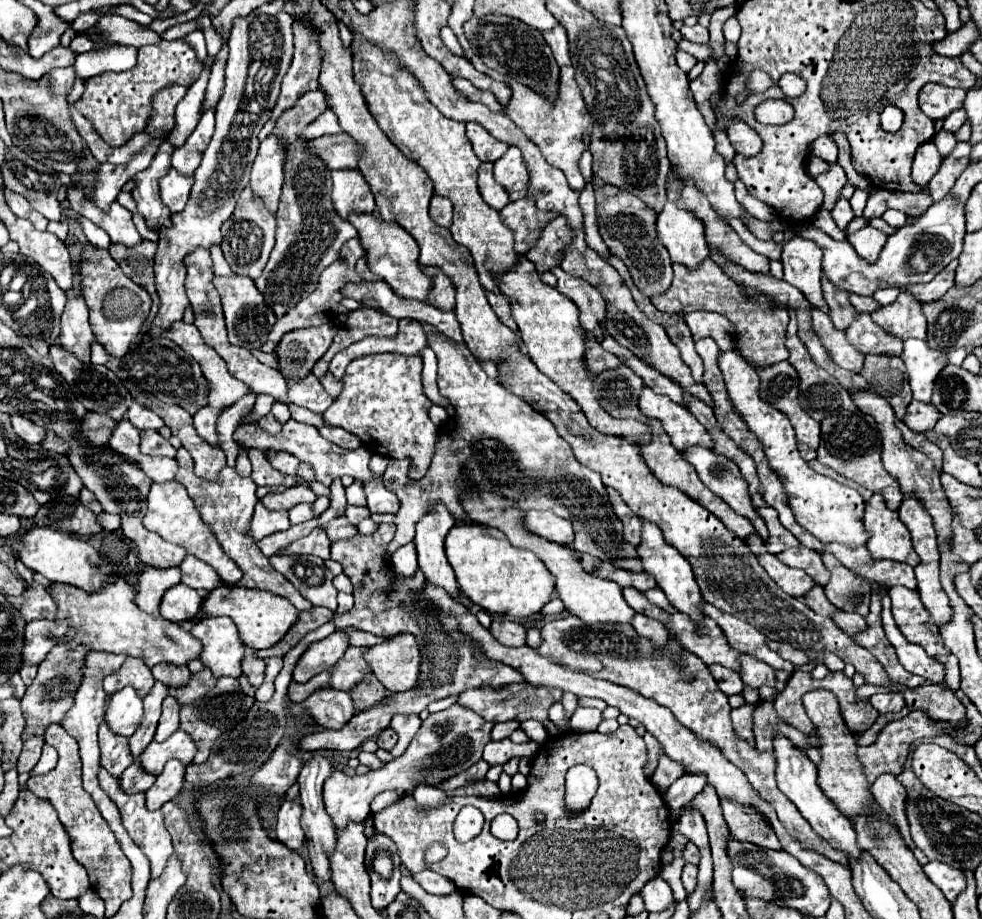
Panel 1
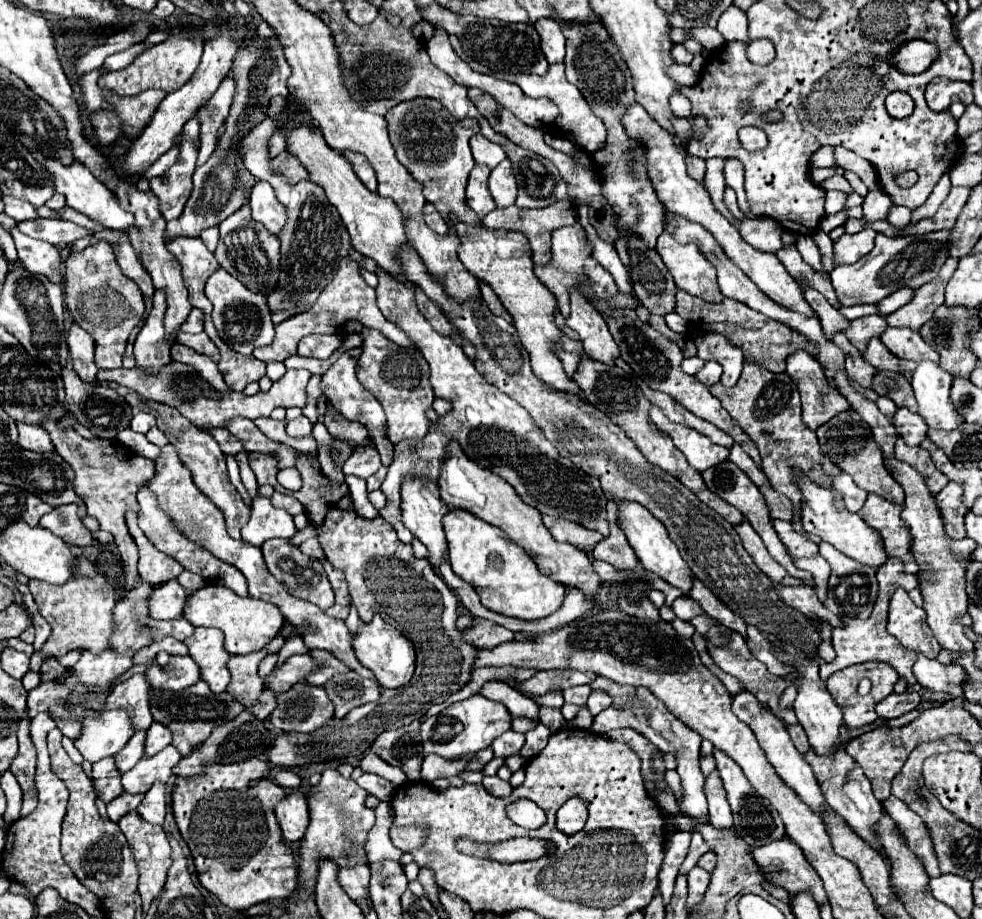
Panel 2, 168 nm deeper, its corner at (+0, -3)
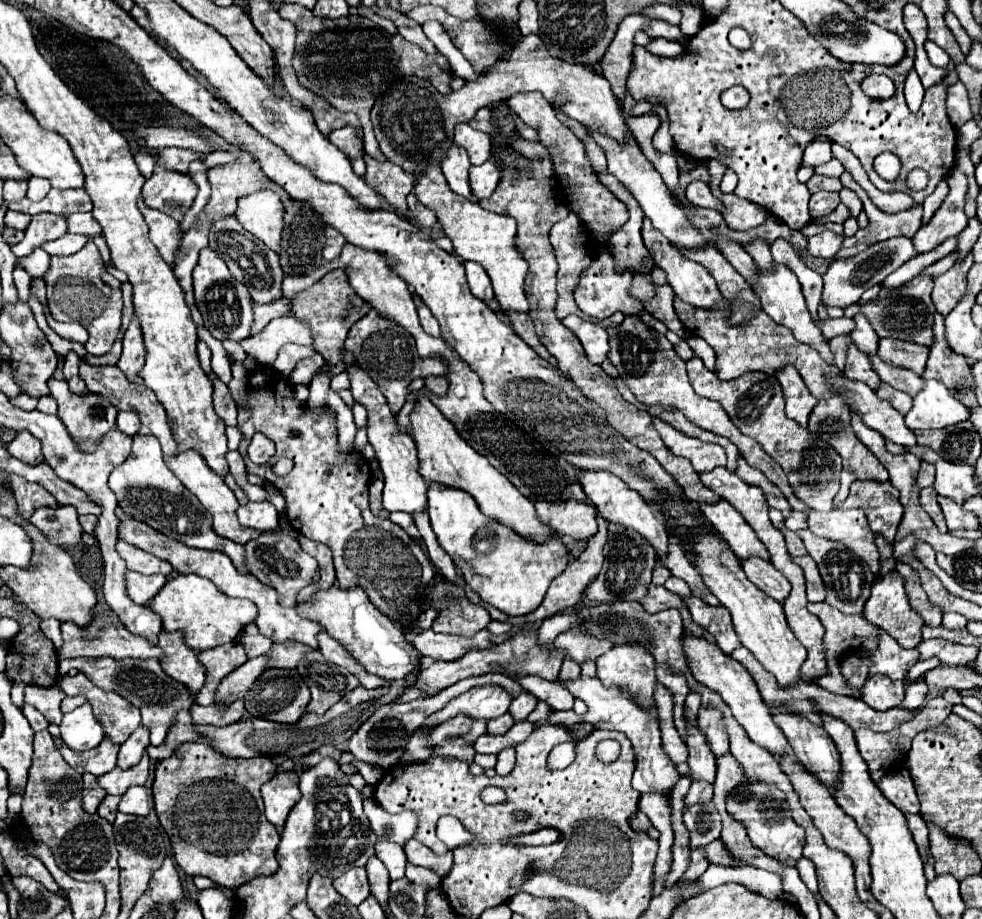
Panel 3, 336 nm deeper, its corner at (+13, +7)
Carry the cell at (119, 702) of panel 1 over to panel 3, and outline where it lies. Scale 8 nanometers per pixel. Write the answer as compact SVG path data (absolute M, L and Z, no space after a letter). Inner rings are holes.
M84 704L68 714L60 722L62 740L74 752L92 750L102 742L102 726L96 722L90 704Z

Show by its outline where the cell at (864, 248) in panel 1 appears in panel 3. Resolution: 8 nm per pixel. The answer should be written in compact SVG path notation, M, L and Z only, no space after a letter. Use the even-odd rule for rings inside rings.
M826 230L826 232L822 232L822 234L816 234L816 236L808 238L808 240L806 240L806 248L808 248L808 252L810 252L812 256L832 258L832 256L840 250L842 240L844 240L842 236L838 236L838 234L834 234L834 232Z

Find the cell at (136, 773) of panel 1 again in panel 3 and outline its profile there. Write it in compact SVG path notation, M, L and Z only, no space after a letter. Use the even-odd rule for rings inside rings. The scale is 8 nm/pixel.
M106 796L98 808L98 816L106 818L112 824L118 812L118 802L120 802L120 796Z

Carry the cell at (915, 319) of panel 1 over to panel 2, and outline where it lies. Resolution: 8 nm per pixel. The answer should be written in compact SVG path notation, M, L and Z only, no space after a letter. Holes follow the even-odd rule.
M887 326L885 332L881 334L881 342L899 358L915 362L919 360L939 362L939 354L935 354L935 350L931 350L931 346L927 346L927 342L923 342L921 334L915 330Z

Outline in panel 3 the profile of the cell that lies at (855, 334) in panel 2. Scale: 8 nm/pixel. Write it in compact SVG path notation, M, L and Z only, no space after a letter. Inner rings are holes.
M856 316L854 322L856 322L856 330L854 330L850 336L852 336L854 344L858 346L858 350L864 352L864 354L870 354L870 352L876 354L876 350L878 350L878 340L880 340L880 338L878 338L876 332L870 328L870 322L868 322L864 316Z

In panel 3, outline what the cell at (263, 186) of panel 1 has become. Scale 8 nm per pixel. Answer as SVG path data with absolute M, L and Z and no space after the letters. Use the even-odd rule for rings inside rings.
M256 190L254 194L238 200L238 222L260 238L270 250L280 252L282 228L284 228L284 206L274 190Z

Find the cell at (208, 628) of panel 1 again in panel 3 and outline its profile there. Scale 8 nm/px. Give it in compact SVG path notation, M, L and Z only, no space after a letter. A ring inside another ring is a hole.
M160 632L158 646L166 652L166 660L160 660L162 670L170 678L186 684L196 696L204 684L204 666L196 660L196 652L184 644L182 632Z

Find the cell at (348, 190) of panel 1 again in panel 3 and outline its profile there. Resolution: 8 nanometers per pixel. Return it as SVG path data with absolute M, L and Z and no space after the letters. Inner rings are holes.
M338 128L330 134L330 142L336 144L342 152L346 152L348 160L352 162L352 168L358 176L364 176L366 164L364 164L364 150L362 150L362 138L358 136L356 128Z

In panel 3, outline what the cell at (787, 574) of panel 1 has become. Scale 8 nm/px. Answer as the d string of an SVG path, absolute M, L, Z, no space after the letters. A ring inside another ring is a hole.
M720 500L716 504L700 504L700 512L708 524L730 544L732 552L740 560L748 556L758 556L764 560L770 558L766 546L758 540L742 514L738 514L726 500Z

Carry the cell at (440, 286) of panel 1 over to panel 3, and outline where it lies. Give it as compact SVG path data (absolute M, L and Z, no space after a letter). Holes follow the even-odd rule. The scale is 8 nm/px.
M414 294L414 304L418 308L418 316L420 316L420 324L424 328L426 334L430 336L440 336L440 326L438 326L438 320L432 316L432 312L428 310L428 306L420 300L418 294Z

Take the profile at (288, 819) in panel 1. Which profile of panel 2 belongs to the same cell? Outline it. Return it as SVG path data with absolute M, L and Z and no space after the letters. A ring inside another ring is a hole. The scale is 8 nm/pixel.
M289 794L283 802L275 806L275 814L285 842L297 842L303 838L309 824L309 808L303 794Z

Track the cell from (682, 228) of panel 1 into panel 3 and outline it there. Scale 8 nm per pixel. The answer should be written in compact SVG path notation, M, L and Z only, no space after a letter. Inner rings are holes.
M644 218L644 224L642 224L642 238L644 238L644 246L650 252L654 252L652 256L656 260L656 266L660 266L666 272L668 282L674 288L678 298L682 298L686 304L692 304L692 306L698 306L698 308L722 308L722 310L730 312L730 306L724 308L726 298L720 294L720 290L716 286L716 280L710 276L710 272L704 266L700 266L698 262L686 260L674 246L670 246L670 242L658 230L652 228L648 218Z

